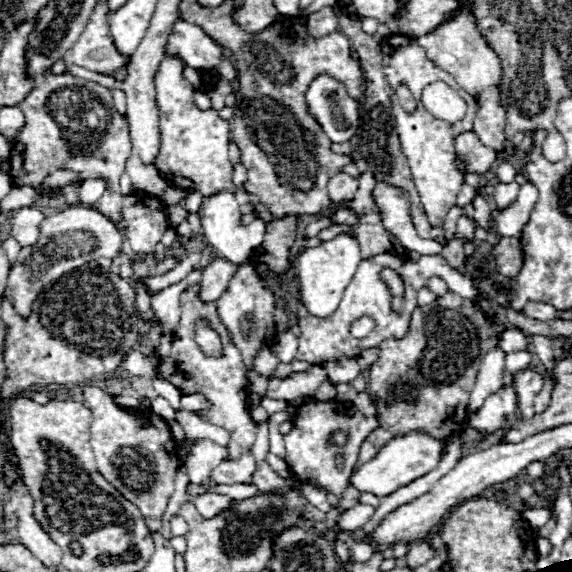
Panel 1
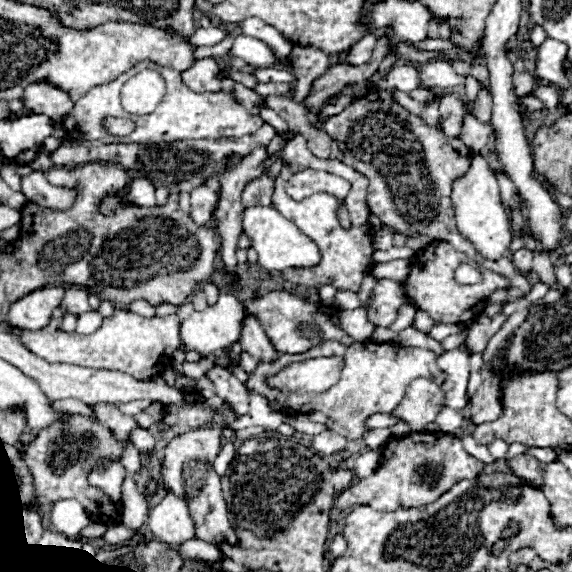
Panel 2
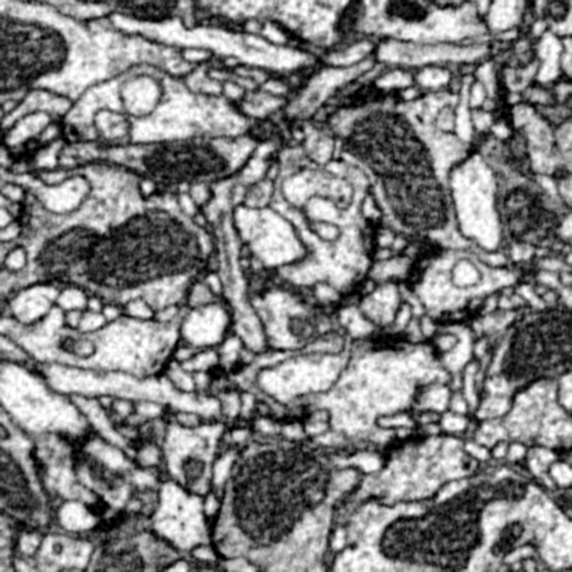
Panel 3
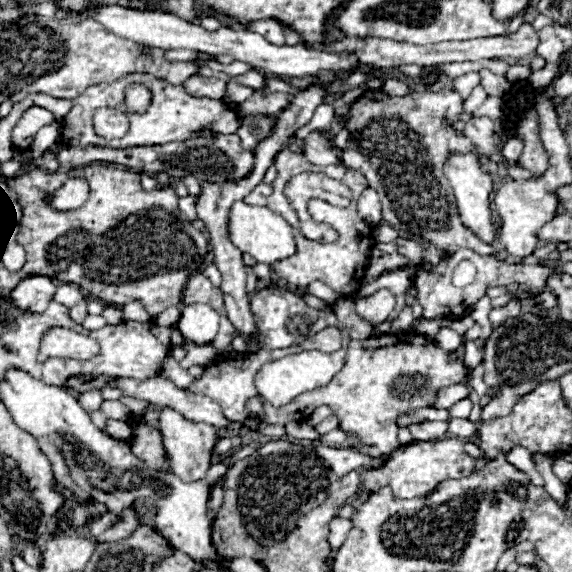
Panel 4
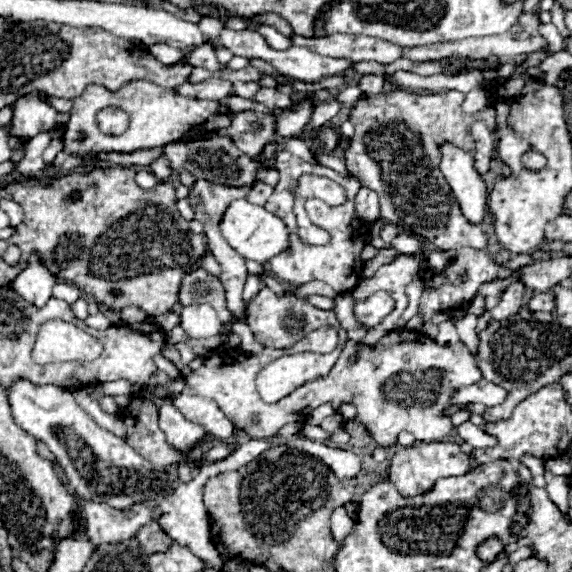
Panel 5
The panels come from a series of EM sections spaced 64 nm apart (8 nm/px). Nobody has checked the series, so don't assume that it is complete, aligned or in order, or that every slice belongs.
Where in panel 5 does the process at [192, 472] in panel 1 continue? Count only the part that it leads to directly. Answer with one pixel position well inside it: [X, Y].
[475, 435]

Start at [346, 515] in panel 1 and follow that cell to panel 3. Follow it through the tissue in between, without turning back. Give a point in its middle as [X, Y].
[518, 252]

